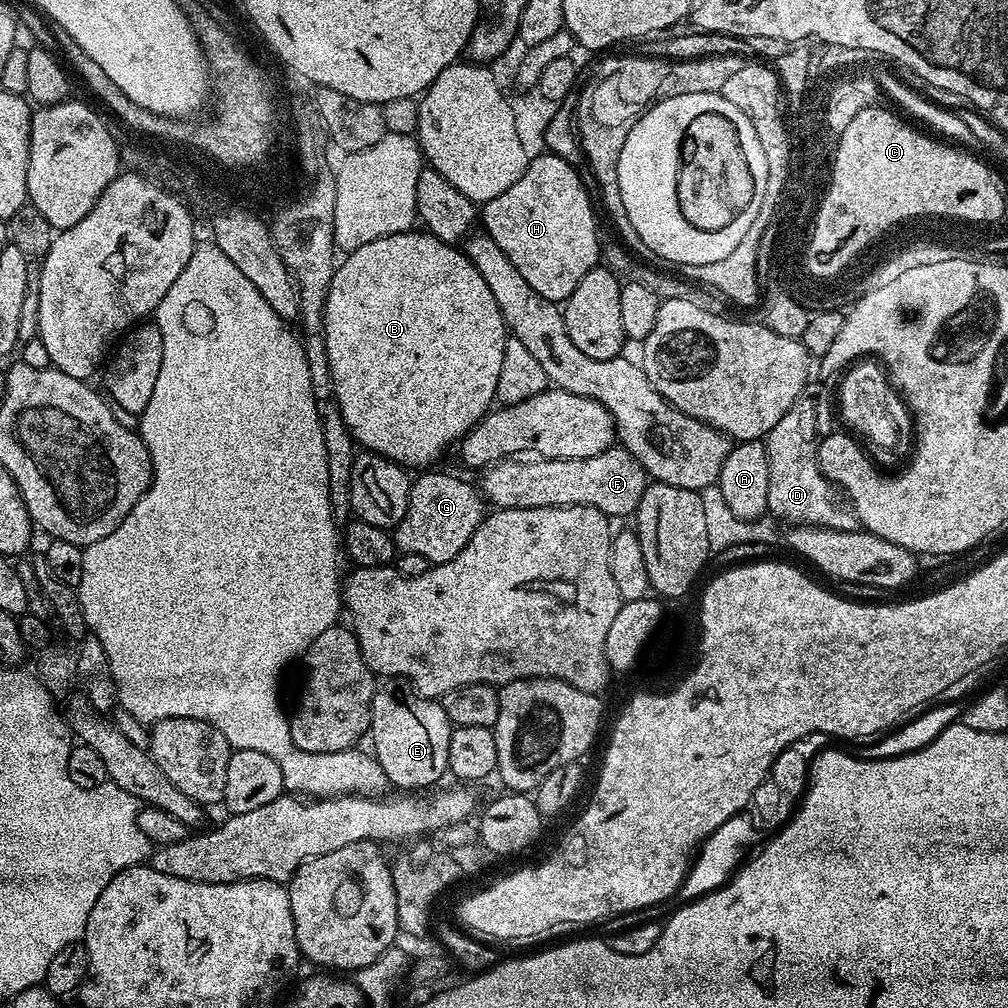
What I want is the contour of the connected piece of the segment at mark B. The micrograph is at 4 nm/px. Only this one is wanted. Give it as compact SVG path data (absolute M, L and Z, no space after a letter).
M409 230L377 238L364 246L347 253L337 263L336 273L332 276L330 290L324 307L324 333L326 334L326 358L330 358L330 374L334 378L334 394L342 410L342 418L348 427L348 433L361 449L377 452L390 458L405 470L424 470L432 464L448 447L459 445L465 434L470 431L483 416L487 416L496 400L498 376L502 371L502 354L510 333L486 278L478 274L474 262L470 262L467 251L456 244L440 241L427 230Z

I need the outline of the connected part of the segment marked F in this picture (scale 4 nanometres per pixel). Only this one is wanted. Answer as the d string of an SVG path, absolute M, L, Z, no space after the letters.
M623 446L607 448L594 458L577 460L545 460L543 458L505 458L483 469L478 487L487 503L501 508L541 508L542 506L562 506L563 504L589 504L602 510L605 516L631 517L642 502L642 494L647 490L650 477Z

